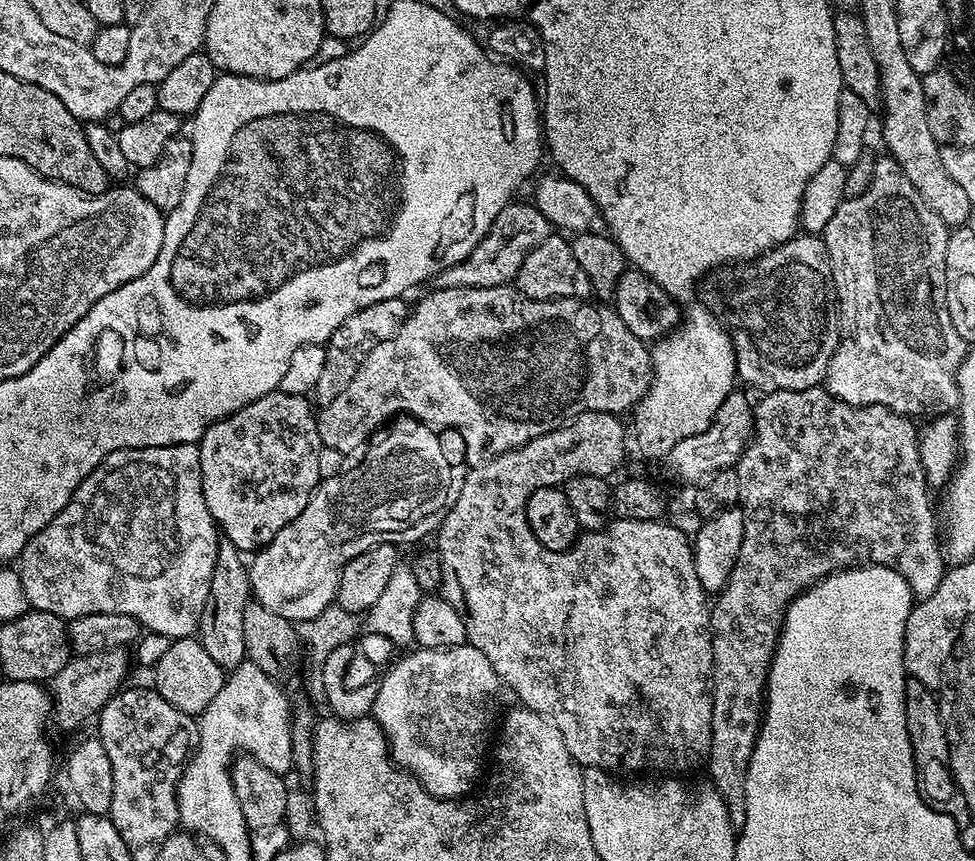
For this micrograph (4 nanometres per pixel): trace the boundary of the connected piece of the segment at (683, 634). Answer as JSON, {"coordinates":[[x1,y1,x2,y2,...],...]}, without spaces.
{"coordinates":[[583,412,560,428,495,456,484,464,469,467,458,500,434,536,434,548,441,562,440,588,444,599,454,606,454,610,458,610,464,620,467,643,486,654,501,685,507,691,509,688,523,707,542,714,552,720,558,730,562,730,562,742,566,742,566,750,570,750,577,764,584,768,603,768,613,774,619,773,619,768,624,772,652,772,657,768,660,774,684,774,680,772,696,768,699,764,701,767,707,761,712,745,712,614,709,593,705,592,702,582,698,582,698,570,694,570,689,533,687,536,682,529,669,522,616,518,606,530,577,535,572,547,564,552,555,552,538,542,526,514,526,502,534,490,563,485,571,476,611,477,611,472,624,460,624,424,620,420,623,419,611,412]]}

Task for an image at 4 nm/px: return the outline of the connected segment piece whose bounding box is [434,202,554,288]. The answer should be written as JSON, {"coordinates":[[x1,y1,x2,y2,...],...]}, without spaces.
{"coordinates":[[513,202,508,204,494,218,490,230,474,246,474,250,462,262,442,270,434,278,437,288,489,288,490,286,502,286,512,284,516,279,518,270,522,270,522,262,526,262,526,254,534,250,542,241,553,235,552,224,538,210,535,203,519,204]]}

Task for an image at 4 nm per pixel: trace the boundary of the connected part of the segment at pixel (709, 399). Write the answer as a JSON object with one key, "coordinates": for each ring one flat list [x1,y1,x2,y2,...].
{"coordinates":[[696,302,692,309,685,311,682,323,676,331,669,332,663,340,657,340,651,345,652,381,645,394,637,401,634,415,636,415,636,436,644,442,640,450,644,457,650,460,664,460,682,438,694,438,694,434,702,434,706,426,718,414,722,402,734,390,732,383,737,383,736,355,732,349,732,339,728,336,728,329,717,320,713,312,708,311,703,303]]}

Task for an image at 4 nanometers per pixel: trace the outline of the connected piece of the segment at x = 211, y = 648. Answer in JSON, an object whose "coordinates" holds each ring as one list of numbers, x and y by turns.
{"coordinates":[[221,539,218,558,214,562,214,574,210,578,210,594,202,610,198,639,202,646,206,646,210,658,214,658,214,662,226,670,237,668,248,655,246,634,242,634,242,618,249,602,248,564,245,557,236,549,234,542]]}

